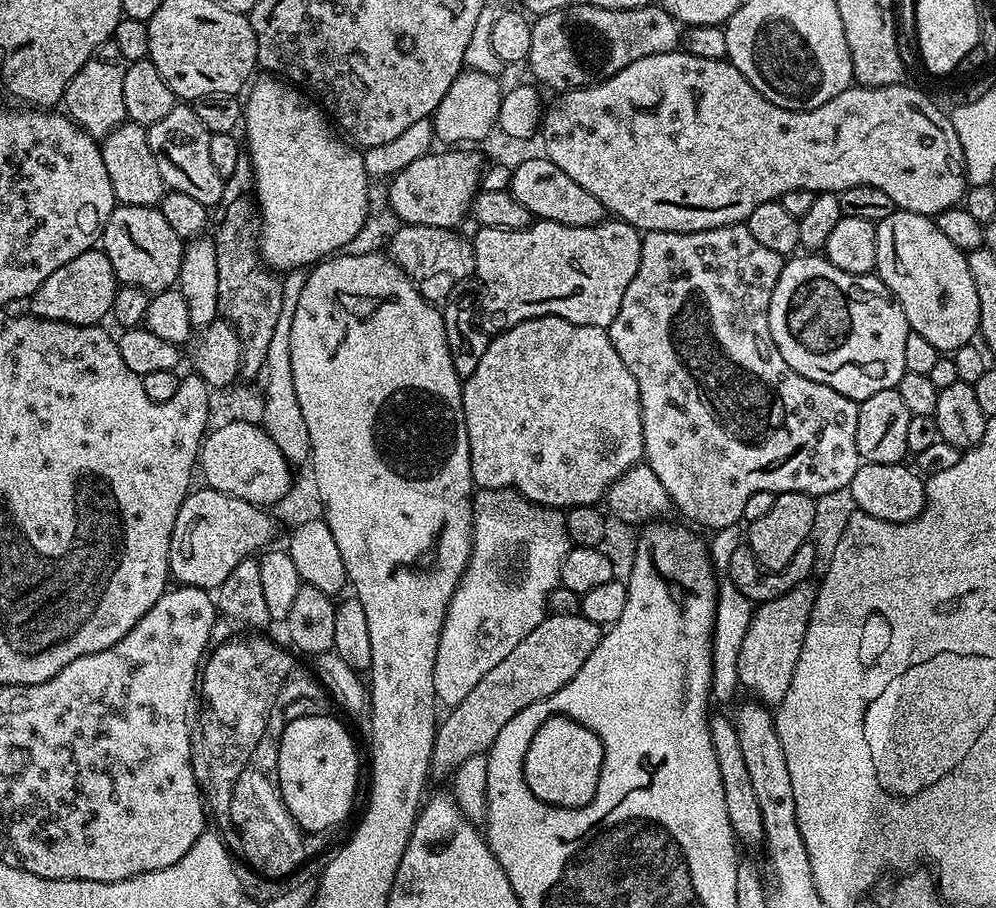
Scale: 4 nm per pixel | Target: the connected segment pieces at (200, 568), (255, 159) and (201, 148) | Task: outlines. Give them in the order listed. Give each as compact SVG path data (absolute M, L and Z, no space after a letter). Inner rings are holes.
M207 486L198 488L189 491L178 510L170 538L168 570L177 585L216 590L226 578L230 578L230 570L234 570L238 562L255 557L271 545L268 543L278 524L261 505L222 494Z
M268 74L263 78L265 80L257 79L247 89L248 100L246 96L242 104L242 133L247 159L248 156L252 159L252 176L256 179L254 199L260 209L258 255L267 267L287 274L294 268L314 266L347 249L344 247L363 230L368 220L370 177L364 165L364 152L337 131L315 99L275 75Z
M180 102L170 110L166 117L161 121L149 125L148 128L148 141L150 142L151 152L155 156L155 161L158 164L159 173L165 185L173 191L189 194L190 198L197 199L198 202L207 208L214 208L223 201L225 179L220 176L210 159L210 138L211 132L208 128L202 125L198 116L194 114L191 105Z

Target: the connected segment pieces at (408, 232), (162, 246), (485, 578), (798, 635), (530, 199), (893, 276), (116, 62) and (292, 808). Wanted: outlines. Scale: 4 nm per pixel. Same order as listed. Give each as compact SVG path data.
M401 223L399 227L392 236L390 255L429 302L447 301L455 293L452 291L475 273L476 255L469 237L439 224Z
M120 204L112 211L102 233L102 250L110 258L120 284L137 284L149 294L163 292L179 281L185 241L174 234L159 207Z
M480 490L473 495L472 556L468 568L460 579L438 642L438 658L434 666L434 690L441 705L451 706L462 702L522 638L548 615L549 597L558 587L561 568L572 547L566 530L565 513L561 509L542 507L526 499L515 490Z
M805 582L786 590L778 598L765 604L755 605L752 621L742 638L742 646L734 661L734 676L748 692L753 692L755 699L765 706L775 706L786 698L786 690L790 690L790 682L794 678L794 666L798 666L798 658L802 654L802 642L806 638L806 630L810 622L812 607L816 601L816 588Z
M543 154L532 156L520 165L512 168L512 182L510 191L514 198L518 198L533 217L542 220L562 222L566 226L582 226L594 228L605 219L606 209L590 190L584 190L570 174L558 170L554 162L550 162Z
M895 211L876 224L876 267L906 314L911 331L922 334L941 354L973 343L980 331L978 290L970 278L968 257L938 230L931 216Z
M107 40L86 62L82 62L82 70L70 78L64 91L62 108L72 121L84 132L103 138L109 136L119 124L126 120L126 102L122 102L122 86L126 82L126 70L129 60L122 58L118 46L113 40Z
M335 715L307 716L285 723L278 750L277 778L281 798L299 828L308 834L324 834L327 828L340 824L352 812L356 800L356 779L360 776L360 760L352 736L334 718Z

